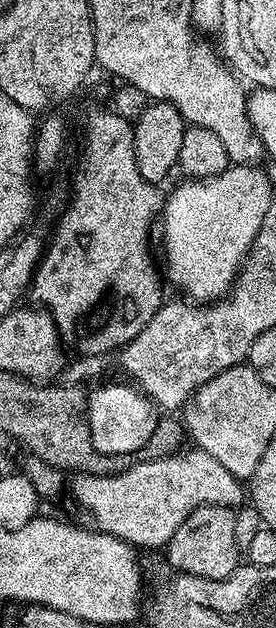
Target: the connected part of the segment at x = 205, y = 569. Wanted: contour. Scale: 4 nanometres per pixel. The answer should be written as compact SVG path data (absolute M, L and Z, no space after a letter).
M205 506L191 512L171 536L167 552L174 571L207 580L224 580L231 576L243 558L243 552L235 544L234 511L227 507Z

